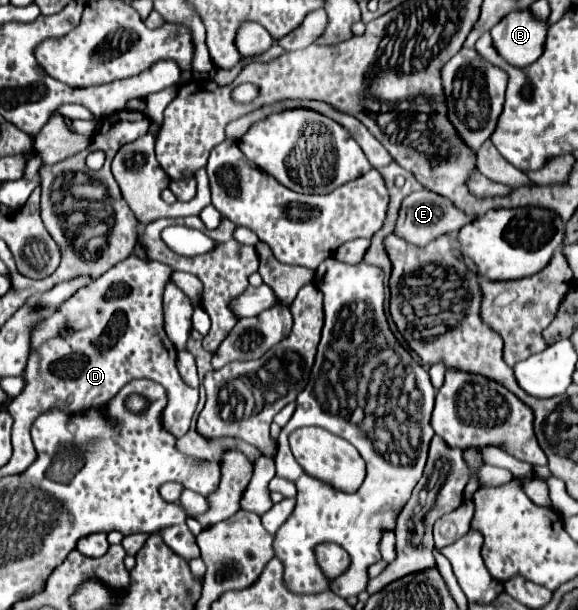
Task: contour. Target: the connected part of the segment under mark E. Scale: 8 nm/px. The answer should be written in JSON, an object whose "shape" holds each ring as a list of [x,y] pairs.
{"shape":[[[420,190],[420,192],[412,192],[410,196],[404,198],[400,214],[398,214],[398,222],[396,222],[396,234],[402,236],[404,240],[412,242],[414,246],[426,246],[428,242],[432,242],[434,238],[438,238],[446,232],[458,232],[470,220],[474,220],[474,216],[454,208],[454,204],[448,198],[442,198],[430,190]]]}

